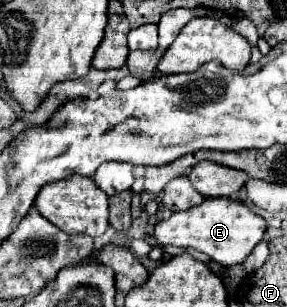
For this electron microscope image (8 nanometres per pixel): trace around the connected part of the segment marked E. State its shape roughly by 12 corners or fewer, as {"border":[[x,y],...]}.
{"border":[[207,198],[153,228],[165,248],[193,248],[229,268],[265,234],[243,202]]}

